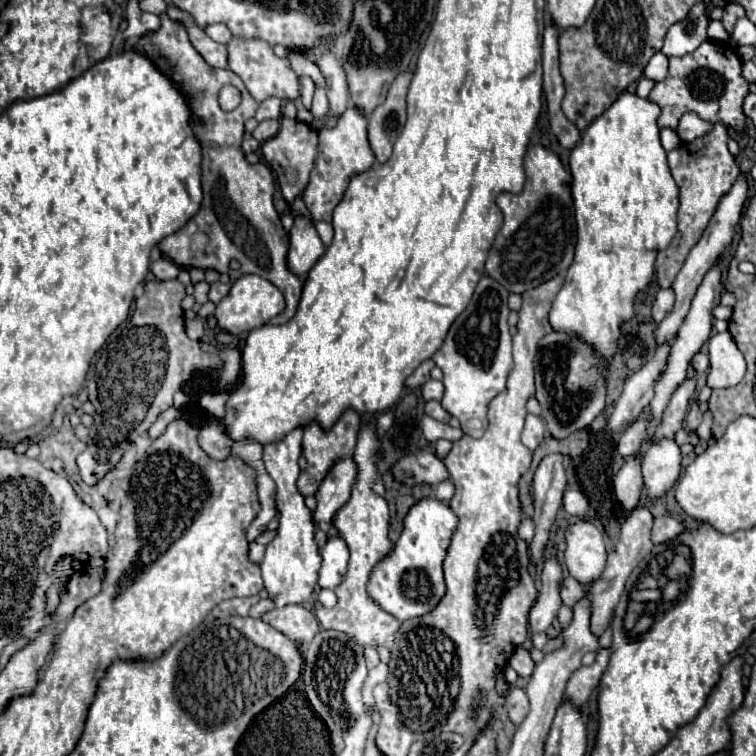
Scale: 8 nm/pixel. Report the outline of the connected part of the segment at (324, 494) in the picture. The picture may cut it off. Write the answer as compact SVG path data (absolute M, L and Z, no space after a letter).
M351 455L341 457L331 465L323 483L317 491L317 509L313 511L315 521L331 521L335 511L347 503L357 481L357 463Z

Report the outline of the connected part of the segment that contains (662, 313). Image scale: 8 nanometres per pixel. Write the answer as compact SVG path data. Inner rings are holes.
M661 289L657 295L655 295L655 301L651 305L651 317L655 323L659 323L661 319L665 319L671 311L675 303L675 295L671 295L671 289Z

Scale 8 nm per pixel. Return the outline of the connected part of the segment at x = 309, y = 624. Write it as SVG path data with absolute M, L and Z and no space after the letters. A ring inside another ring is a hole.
M287 605L281 609L273 609L261 619L299 645L313 641L313 637L319 633L319 621L315 619L315 613L303 605Z

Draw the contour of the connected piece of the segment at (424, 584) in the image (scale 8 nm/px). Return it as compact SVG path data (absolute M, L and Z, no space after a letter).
M435 497L421 499L409 509L393 553L377 563L369 583L371 597L379 599L379 603L383 603L383 607L387 607L399 621L431 613L445 597L447 585L443 577L443 561L457 531L457 523L459 519L447 503L439 503Z

